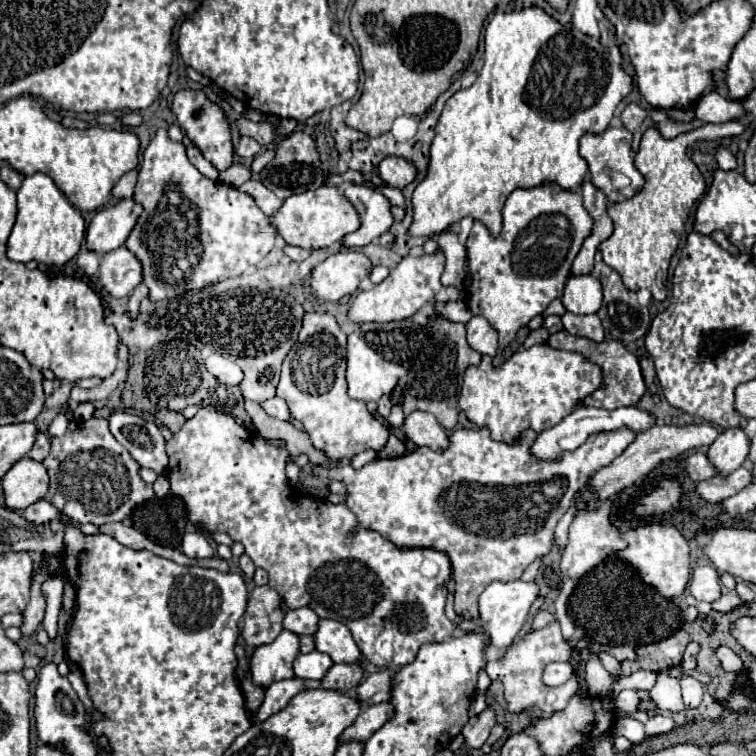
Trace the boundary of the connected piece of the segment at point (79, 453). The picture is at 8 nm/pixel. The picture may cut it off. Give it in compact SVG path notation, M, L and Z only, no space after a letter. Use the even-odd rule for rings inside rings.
M92 417L88 421L72 421L62 437L52 437L52 451L42 465L50 475L48 501L78 525L124 521L138 505L154 499L152 485L142 481L138 473L140 465L114 439L108 429L108 419Z

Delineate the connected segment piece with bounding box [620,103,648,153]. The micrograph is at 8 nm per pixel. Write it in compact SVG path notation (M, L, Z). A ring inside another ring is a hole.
M630 103L630 105L622 111L622 115L620 115L624 127L632 133L632 151L634 151L634 153L638 151L638 143L640 143L640 137L642 137L640 123L646 119L646 115L648 115L648 113L646 113L642 107L638 107L636 103Z

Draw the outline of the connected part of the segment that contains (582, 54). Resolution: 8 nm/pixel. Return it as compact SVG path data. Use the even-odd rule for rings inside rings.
M528 7L528 9L520 9L520 11L510 11L510 13L502 13L502 11L494 13L490 23L486 25L486 53L484 53L484 67L482 67L480 75L476 77L472 87L456 91L446 101L442 115L436 123L436 135L430 145L430 163L428 163L426 177L412 193L412 225L408 229L408 235L412 235L412 237L440 235L442 231L446 231L450 225L462 221L464 217L472 217L472 219L484 223L488 227L490 235L496 237L502 231L502 213L500 211L504 207L506 197L514 189L532 189L532 187L540 187L544 183L556 183L556 185L564 187L566 191L576 191L584 183L584 177L588 173L588 165L578 153L580 137L584 135L584 131L596 131L596 135L600 135L600 131L606 131L610 119L614 117L616 105L630 93L630 89L632 89L632 79L624 73L624 69L620 65L610 61L608 49L602 47L600 41L596 41L580 31L574 31L572 25L562 25L562 23L554 21L540 7Z

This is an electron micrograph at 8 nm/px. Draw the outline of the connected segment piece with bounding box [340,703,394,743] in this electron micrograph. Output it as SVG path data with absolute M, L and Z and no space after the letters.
M390 703L366 707L356 717L356 723L352 723L352 727L344 729L344 735L340 735L340 743L346 743L346 741L366 743L392 715L394 715L394 711L392 711Z

